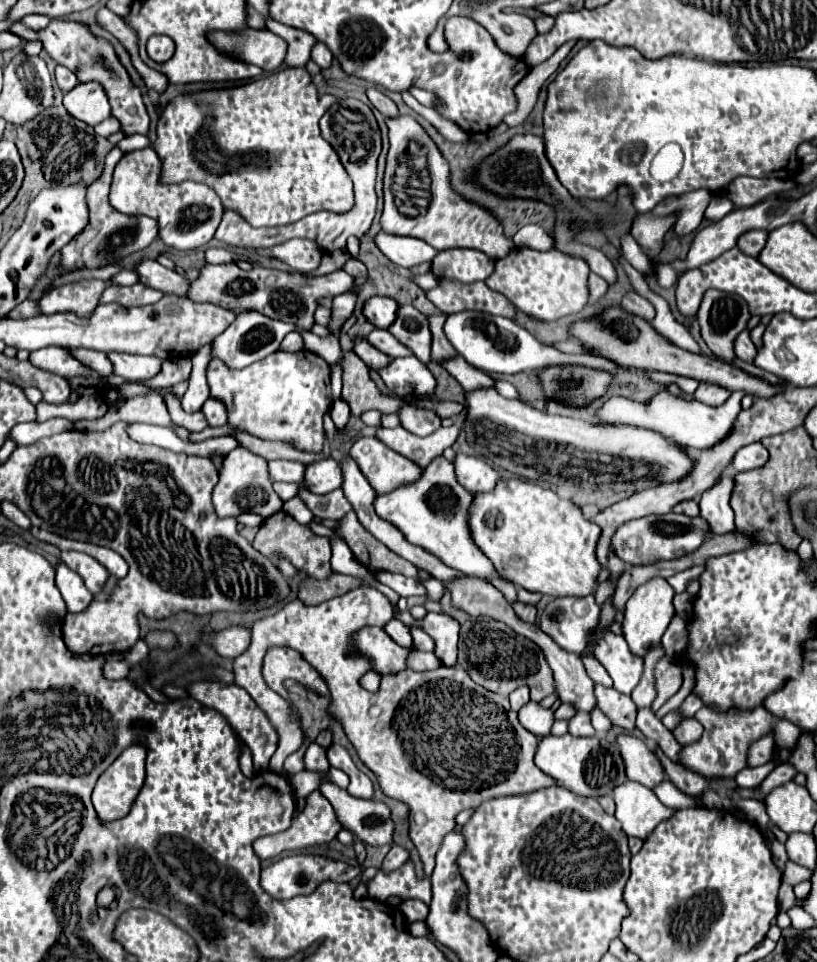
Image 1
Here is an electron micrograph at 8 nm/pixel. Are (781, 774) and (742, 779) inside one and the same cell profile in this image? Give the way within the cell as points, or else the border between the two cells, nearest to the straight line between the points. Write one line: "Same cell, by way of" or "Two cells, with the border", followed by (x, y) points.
Two cells, with the border (738, 789), (745, 788), (751, 790), (759, 788), (759, 785), (769, 776), (769, 773), (775, 769), (776, 764)

